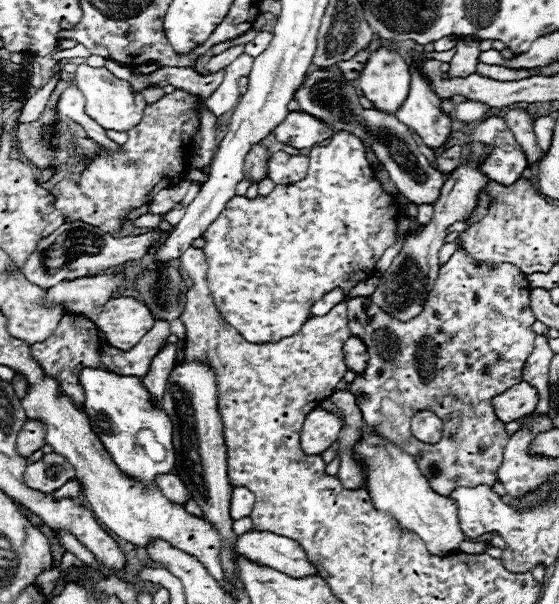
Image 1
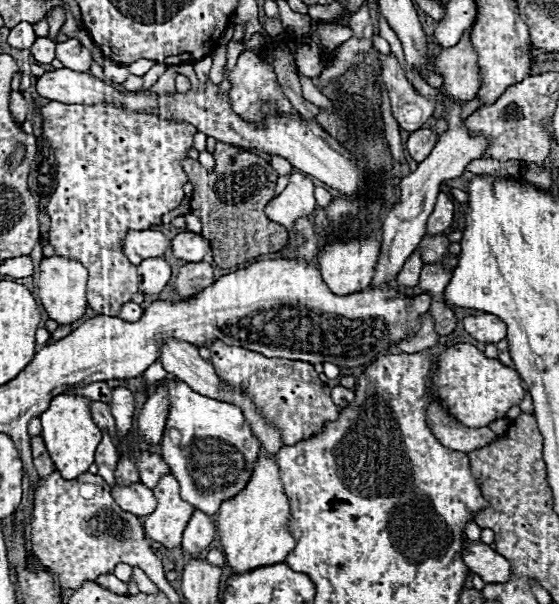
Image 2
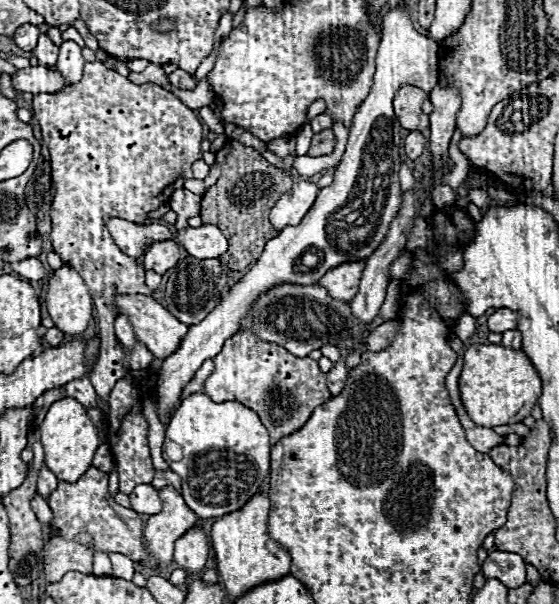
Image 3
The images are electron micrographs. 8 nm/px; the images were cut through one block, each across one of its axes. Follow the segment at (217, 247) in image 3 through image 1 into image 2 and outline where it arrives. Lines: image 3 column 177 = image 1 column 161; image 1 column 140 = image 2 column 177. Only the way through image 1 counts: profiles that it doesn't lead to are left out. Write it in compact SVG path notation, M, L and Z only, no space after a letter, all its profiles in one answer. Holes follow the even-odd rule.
M182 232L172 240L174 256L182 258L184 262L202 262L208 248L210 248L210 242L196 232Z

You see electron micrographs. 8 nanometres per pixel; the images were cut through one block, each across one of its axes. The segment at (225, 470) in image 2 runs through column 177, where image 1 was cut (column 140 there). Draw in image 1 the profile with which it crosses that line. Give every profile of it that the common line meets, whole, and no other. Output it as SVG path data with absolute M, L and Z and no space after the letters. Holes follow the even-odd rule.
M84 368L78 380L86 394L84 408L88 412L92 430L98 434L104 448L110 452L112 460L122 472L144 482L154 482L156 474L172 472L176 464L172 422L168 416L162 416L162 410L152 406L140 378L120 376L104 368Z

